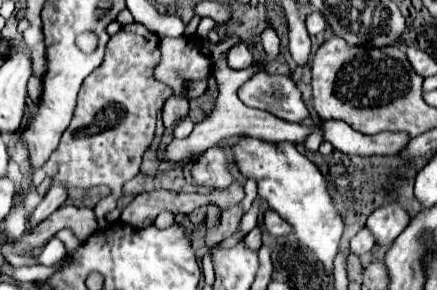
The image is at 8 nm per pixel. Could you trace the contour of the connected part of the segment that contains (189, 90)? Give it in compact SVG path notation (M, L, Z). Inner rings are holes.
M178 37L178 39L162 39L160 41L160 63L154 67L154 77L172 87L174 95L182 95L188 101L200 97L208 89L208 79L212 75L212 61L208 55L200 51L198 37ZM184 81L192 81L190 87Z

